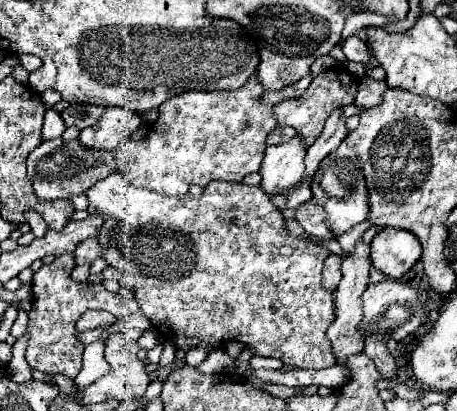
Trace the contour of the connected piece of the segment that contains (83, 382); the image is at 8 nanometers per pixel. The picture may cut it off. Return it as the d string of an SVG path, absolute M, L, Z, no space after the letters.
M114 324L112 328L108 328L108 330L102 334L102 338L100 338L98 342L86 346L86 350L84 350L84 360L82 360L82 370L80 370L80 374L74 378L74 382L76 382L78 388L84 388L84 386L92 384L96 378L108 374L110 364L104 360L104 340L106 340L112 332L118 332L118 330L122 330L122 326L120 326L120 324Z

